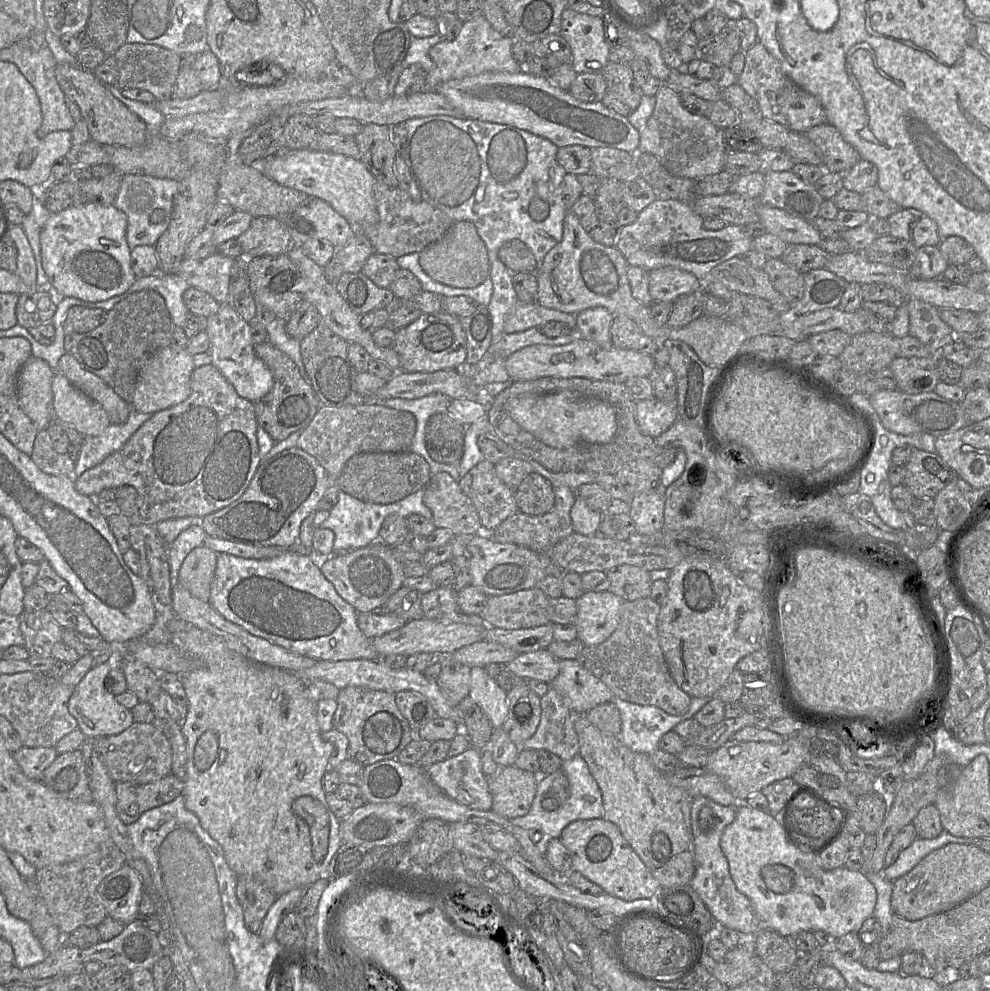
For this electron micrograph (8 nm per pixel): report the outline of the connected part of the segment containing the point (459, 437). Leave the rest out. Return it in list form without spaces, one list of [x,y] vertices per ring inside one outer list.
[[[439,412],[431,416],[427,421],[425,432],[426,448],[431,459],[443,464],[456,465],[459,469],[464,454],[466,427],[447,412]]]

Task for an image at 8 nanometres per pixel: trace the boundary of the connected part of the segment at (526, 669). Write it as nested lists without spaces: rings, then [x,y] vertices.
[[[547,649],[523,653],[507,663],[518,678],[550,684],[559,673],[559,661]]]

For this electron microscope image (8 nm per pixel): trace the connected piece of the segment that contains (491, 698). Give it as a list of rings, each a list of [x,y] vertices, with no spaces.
[[[485,667],[471,668],[469,696],[481,707],[494,729],[503,726],[508,711],[508,696],[487,674]]]

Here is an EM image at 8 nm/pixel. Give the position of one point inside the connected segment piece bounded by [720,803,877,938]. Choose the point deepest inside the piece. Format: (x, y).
(790, 892)

